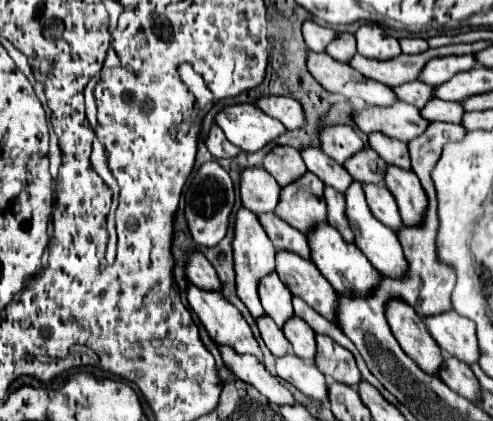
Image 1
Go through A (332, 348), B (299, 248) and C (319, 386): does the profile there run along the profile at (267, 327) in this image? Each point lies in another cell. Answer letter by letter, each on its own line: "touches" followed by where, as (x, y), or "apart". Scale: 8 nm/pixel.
A: apart
B: apart
C: touches (285, 355)

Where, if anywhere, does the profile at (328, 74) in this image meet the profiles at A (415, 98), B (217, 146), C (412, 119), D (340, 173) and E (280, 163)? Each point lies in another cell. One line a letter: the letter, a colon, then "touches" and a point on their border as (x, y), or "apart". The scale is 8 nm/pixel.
A: touches (395, 94)
B: apart
C: touches (383, 106)
D: apart
E: apart

